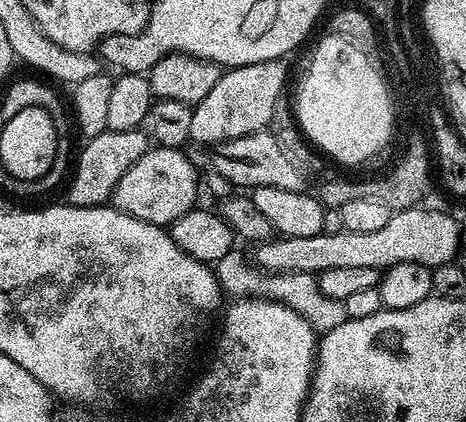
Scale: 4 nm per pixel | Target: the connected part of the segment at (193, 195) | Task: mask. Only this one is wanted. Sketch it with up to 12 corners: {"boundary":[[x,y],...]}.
{"boundary":[[152,146],[110,202],[164,229],[196,210],[199,175],[183,149]]}

